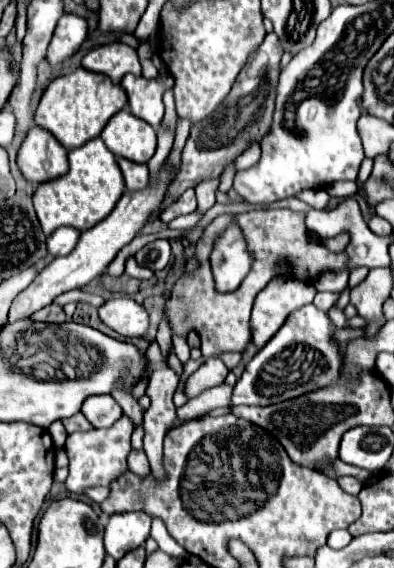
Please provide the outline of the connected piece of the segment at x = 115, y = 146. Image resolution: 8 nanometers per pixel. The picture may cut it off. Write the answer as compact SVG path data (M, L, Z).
M128 108L112 116L100 138L114 156L146 164L156 152L156 130L144 120L132 116Z

